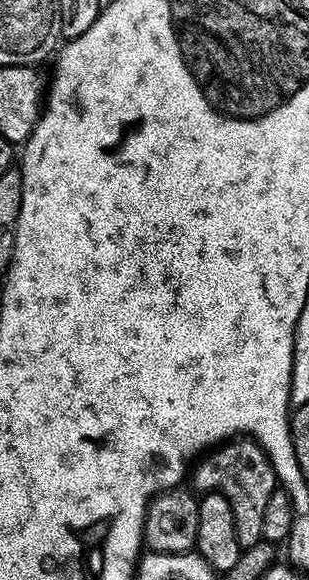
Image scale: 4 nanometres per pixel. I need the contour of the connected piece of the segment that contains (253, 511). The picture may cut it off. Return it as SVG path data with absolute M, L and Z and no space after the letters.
M235 440L209 451L193 467L192 482L193 478L193 489L199 495L222 494L228 504L232 504L234 527L238 529L238 539L243 550L250 550L263 542L267 537L266 517L270 514L270 501L273 500L274 493L279 493L280 487L272 460L259 442Z

